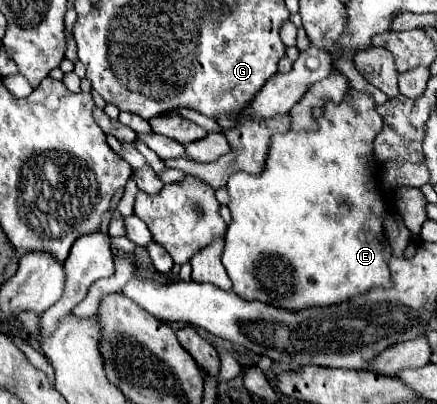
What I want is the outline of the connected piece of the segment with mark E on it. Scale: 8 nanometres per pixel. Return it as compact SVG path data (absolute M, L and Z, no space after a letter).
M348 87L342 103L326 101L318 129L276 131L270 141L266 165L260 175L236 171L228 179L232 223L226 231L222 263L232 279L232 291L248 301L260 301L288 311L308 307L330 307L346 303L376 287L390 289L392 275L388 261L392 247L384 235L384 217L388 206L382 193L378 167L372 167L374 139L380 133L382 117L376 111L372 95Z

